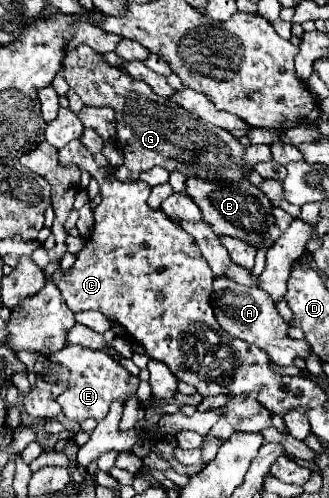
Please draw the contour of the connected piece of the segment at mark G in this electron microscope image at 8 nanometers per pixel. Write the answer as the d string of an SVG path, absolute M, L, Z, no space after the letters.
M78 48L66 52L62 76L76 90L86 106L112 108L116 112L116 138L124 152L124 162L114 168L114 176L122 182L138 180L140 172L160 166L168 172L182 172L184 176L196 176L208 182L236 182L246 180L254 166L244 168L246 148L228 130L222 130L194 112L184 110L170 98L162 98L150 92L146 82L130 78L120 68L104 62L104 58L92 48Z

